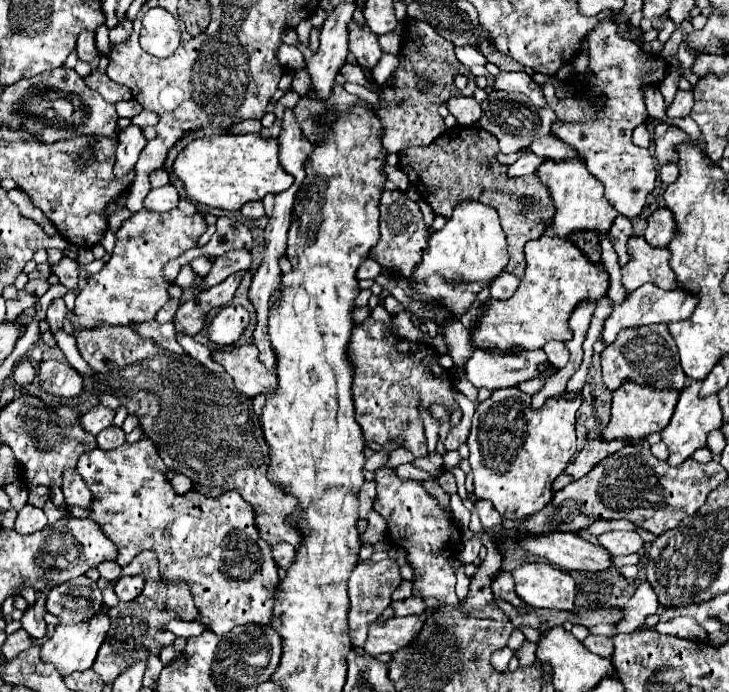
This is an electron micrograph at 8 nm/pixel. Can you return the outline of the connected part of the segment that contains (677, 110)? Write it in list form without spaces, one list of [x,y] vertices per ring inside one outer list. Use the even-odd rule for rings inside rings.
[[[677,90],[673,104],[667,108],[667,116],[671,116],[671,118],[685,116],[691,112],[691,108],[693,108],[693,92],[691,90]]]

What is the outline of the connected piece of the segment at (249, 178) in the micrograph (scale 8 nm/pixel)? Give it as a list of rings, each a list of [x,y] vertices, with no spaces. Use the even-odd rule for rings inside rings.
[[[217,134],[197,138],[179,152],[175,174],[183,180],[191,200],[231,212],[241,210],[247,202],[263,200],[267,194],[285,192],[295,182],[279,164],[277,138],[263,138],[259,134]]]

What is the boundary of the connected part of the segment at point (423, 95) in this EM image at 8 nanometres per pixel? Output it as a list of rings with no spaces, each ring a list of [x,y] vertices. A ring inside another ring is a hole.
[[[407,20],[407,34],[405,34],[405,44],[399,54],[401,66],[395,70],[397,84],[395,88],[381,90],[379,94],[379,108],[373,108],[375,114],[381,118],[385,126],[383,134],[383,146],[391,154],[399,154],[409,146],[427,146],[431,144],[441,132],[445,132],[443,118],[439,116],[439,106],[451,98],[451,96],[473,96],[475,92],[475,76],[469,74],[461,64],[449,64],[449,58],[455,58],[453,44],[447,42],[443,36],[439,36],[433,28],[427,28],[427,22],[417,22],[417,20]],[[457,74],[467,74],[467,86],[463,90],[457,90],[455,86],[455,76]],[[417,76],[431,80],[431,88],[425,92],[419,92],[415,88]]]

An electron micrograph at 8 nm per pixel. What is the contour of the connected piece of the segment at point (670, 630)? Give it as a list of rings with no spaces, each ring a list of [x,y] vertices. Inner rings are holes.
[[[671,618],[667,622],[659,622],[655,626],[657,632],[677,636],[677,638],[687,638],[687,640],[707,640],[707,632],[693,620],[693,618]]]

